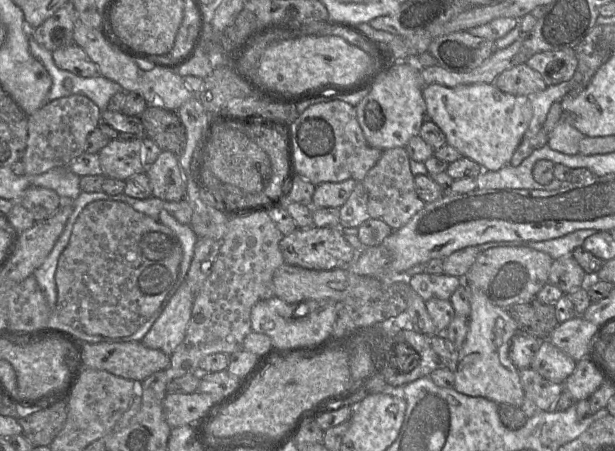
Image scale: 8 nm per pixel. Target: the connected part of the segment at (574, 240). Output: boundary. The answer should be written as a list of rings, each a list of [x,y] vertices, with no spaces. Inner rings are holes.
[[[580,229],[562,237],[545,241],[498,241],[487,242],[477,246],[480,247],[480,252],[496,247],[530,247],[547,253],[553,260],[557,260],[559,258],[571,255],[572,251],[576,247],[582,246],[584,240],[596,232],[598,231],[594,229]]]

